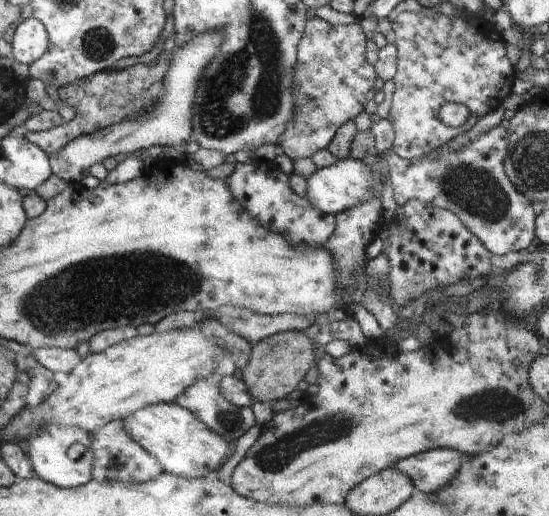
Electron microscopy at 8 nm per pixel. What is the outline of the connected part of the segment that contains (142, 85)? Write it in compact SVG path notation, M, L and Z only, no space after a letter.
M173 49L172 52L166 52L165 58L163 55L158 56L149 66L137 63L124 69L109 69L98 72L97 75L91 75L84 82L81 81L81 84L73 82L59 87L60 101L75 108L73 120L46 131L28 132L24 136L27 137L27 140L39 145L39 148L42 148L43 152L49 156L49 154L61 150L70 140L77 137L103 130L110 124L123 121L129 123L144 117L158 104L166 92L163 80L166 79L170 70L172 54Z

